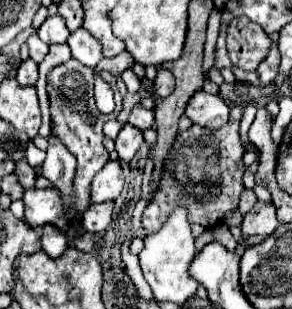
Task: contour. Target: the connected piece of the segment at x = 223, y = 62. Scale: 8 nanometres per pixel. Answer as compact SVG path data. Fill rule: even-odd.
M226 24L220 26L220 36L218 36L218 44L216 44L216 68L222 70L222 68L232 68L230 64L230 58L226 54Z

